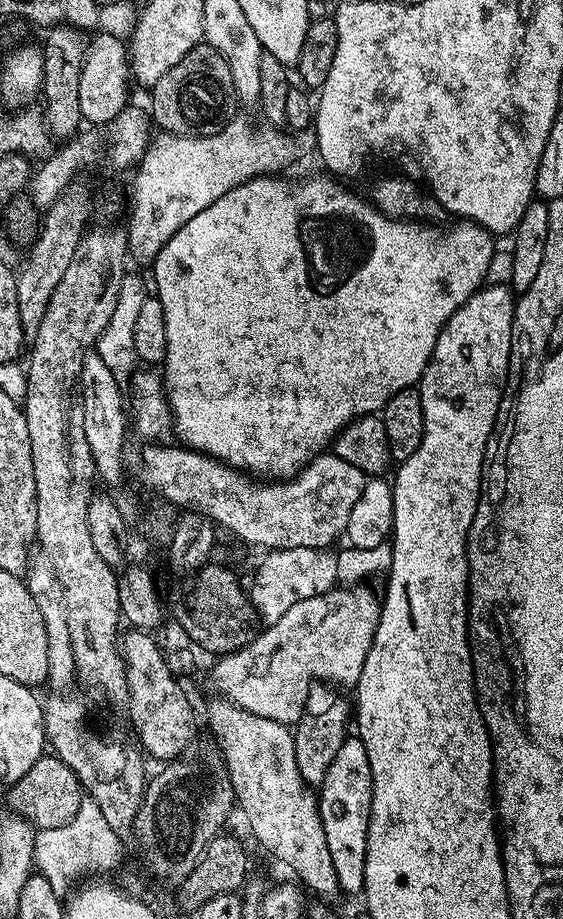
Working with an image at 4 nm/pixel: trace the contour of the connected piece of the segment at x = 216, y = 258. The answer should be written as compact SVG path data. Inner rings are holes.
M262 175L239 185L178 229L150 265L152 280L156 283L154 294L162 302L162 310L166 314L166 358L162 365L162 383L165 393L174 394L175 400L169 401L168 408L175 435L180 435L179 443L185 448L212 456L217 461L265 481L291 480L316 456L323 453L351 420L357 416L379 413L386 406L386 402L394 398L394 394L404 388L419 385L434 354L434 346L441 330L448 319L473 294L480 291L489 279L488 271L492 268L493 237L482 226L473 224L471 220L461 219L459 222L452 222L456 224L450 225L443 232L436 228L440 226L384 216L375 204L367 199L359 200L354 193L335 184L340 182L324 176L316 176L305 184L287 184L284 180L278 180L282 178L275 175ZM307 216L316 224L324 223L322 232L328 238L322 244L326 251L326 268L330 276L332 272L332 280L336 283L329 292L319 292L312 285L314 277L310 271L308 253L304 250L306 233L300 229Z

